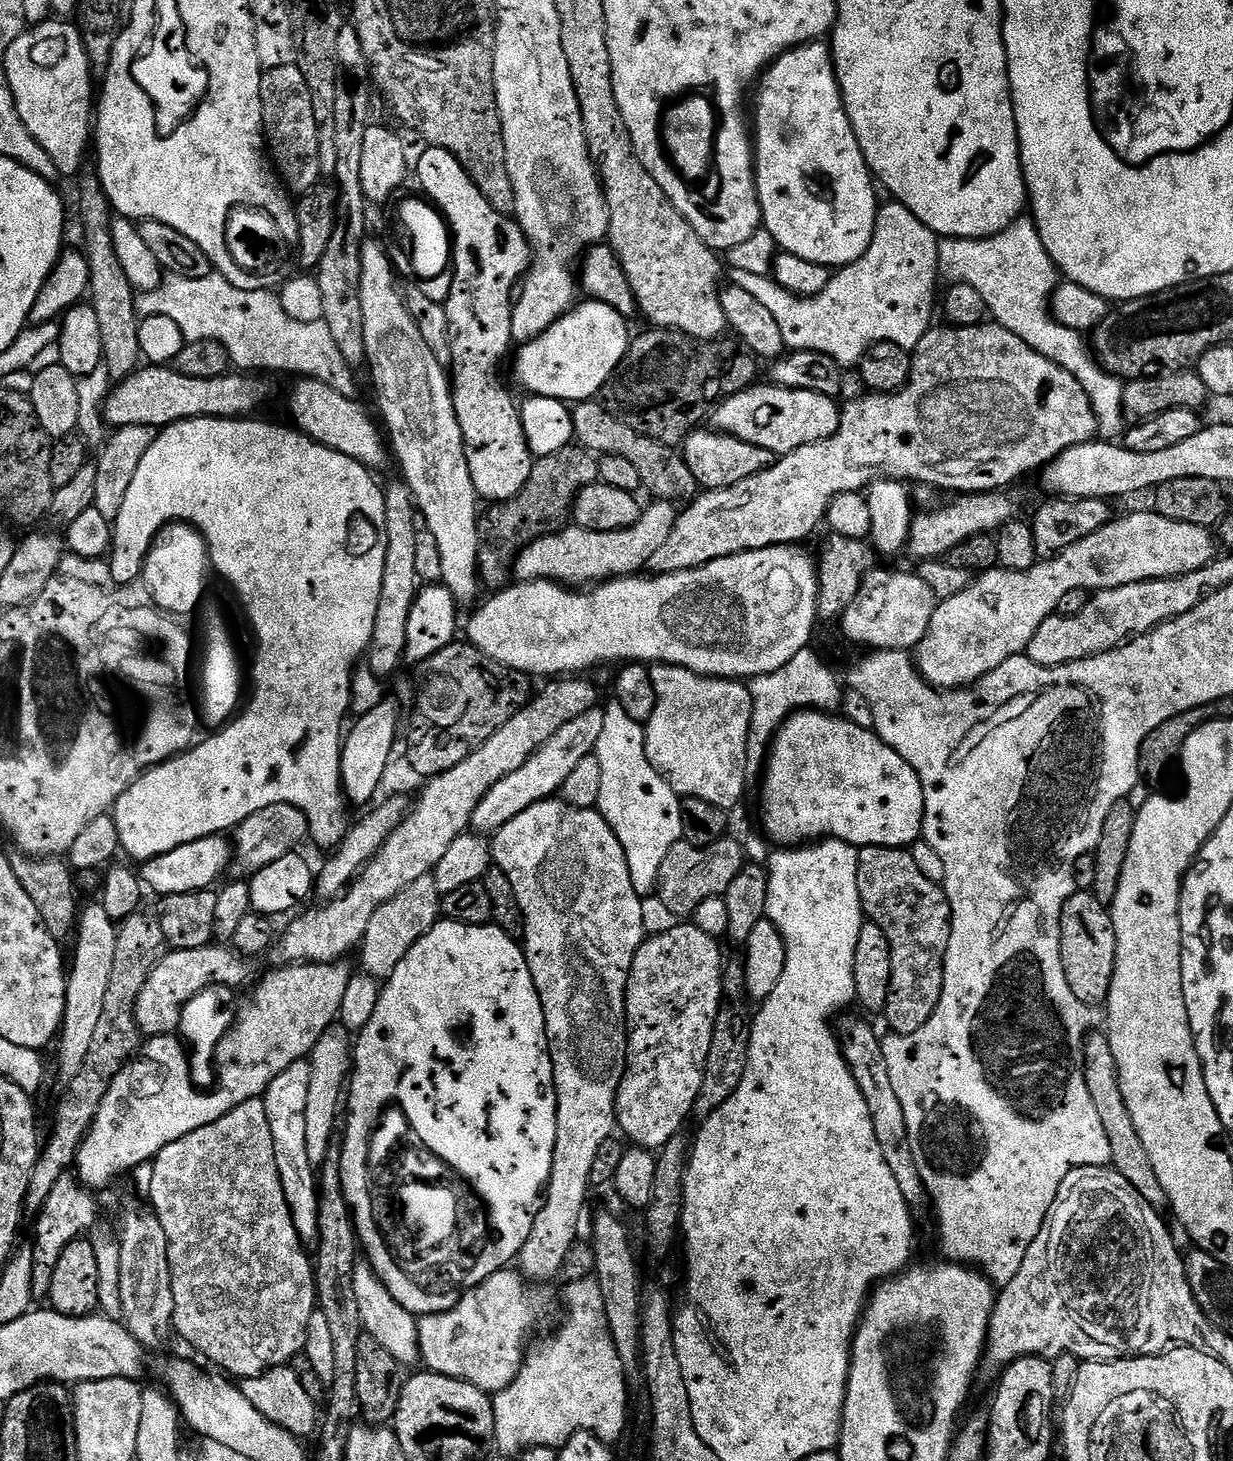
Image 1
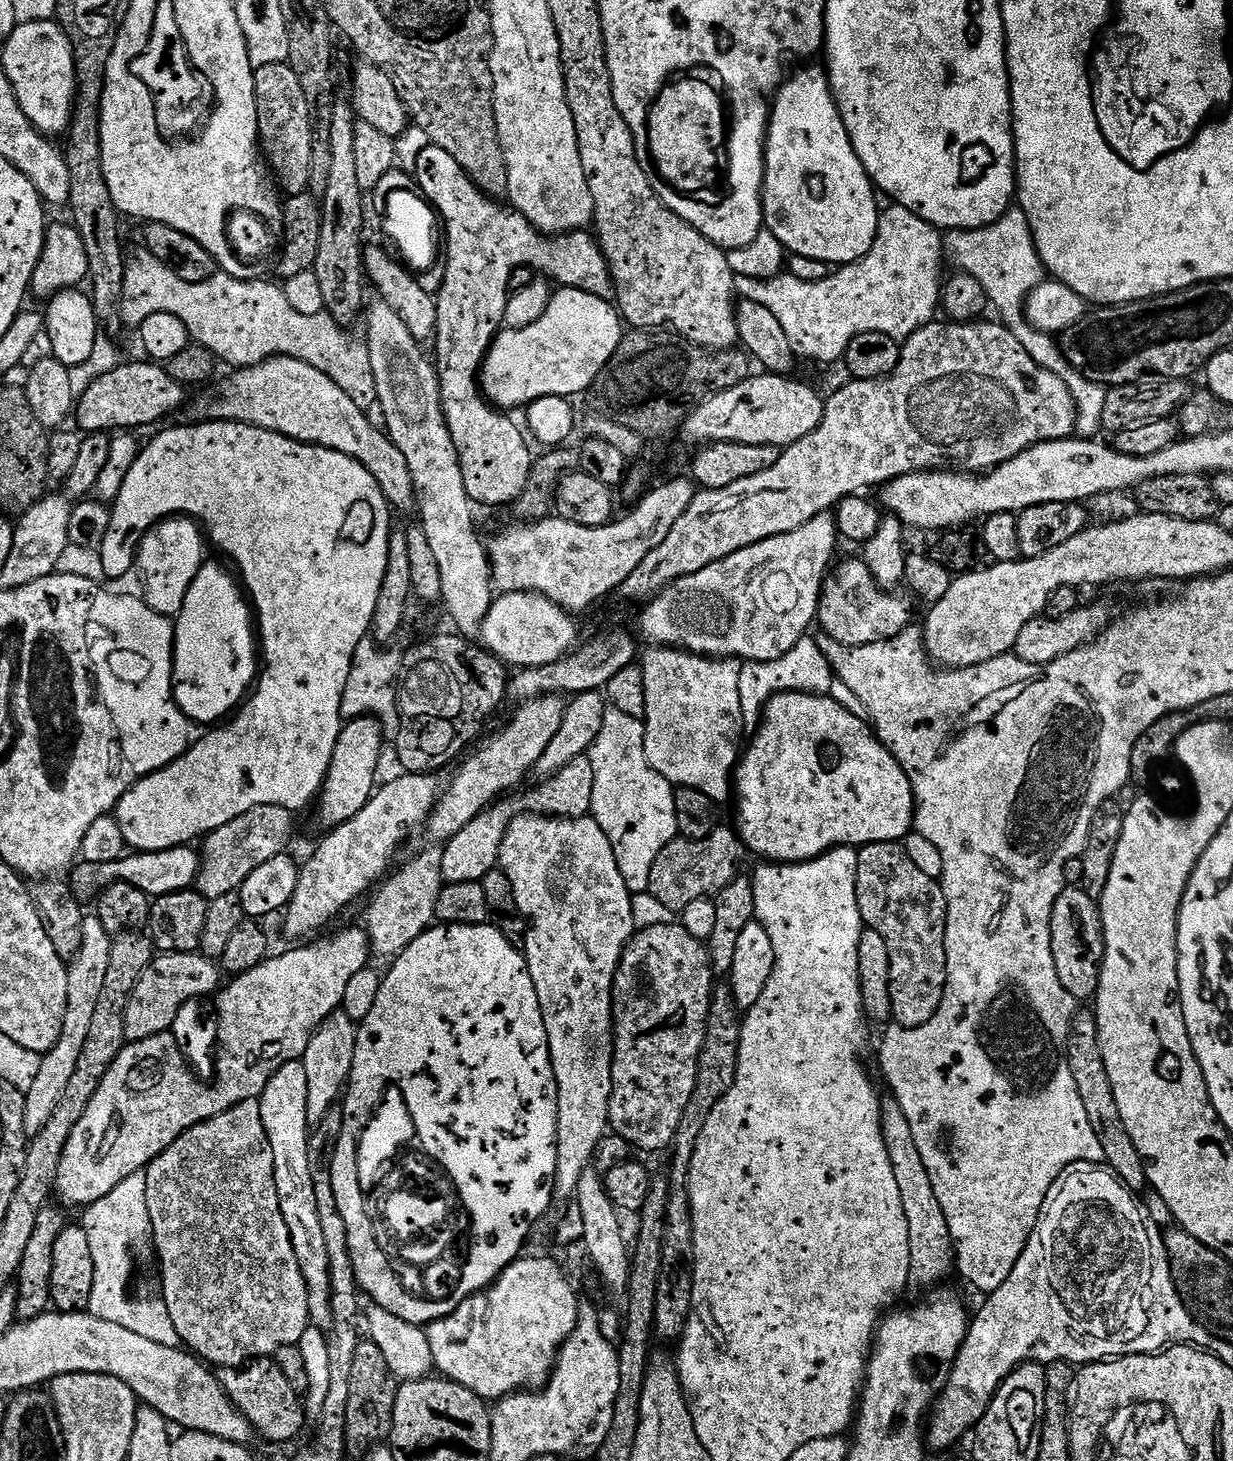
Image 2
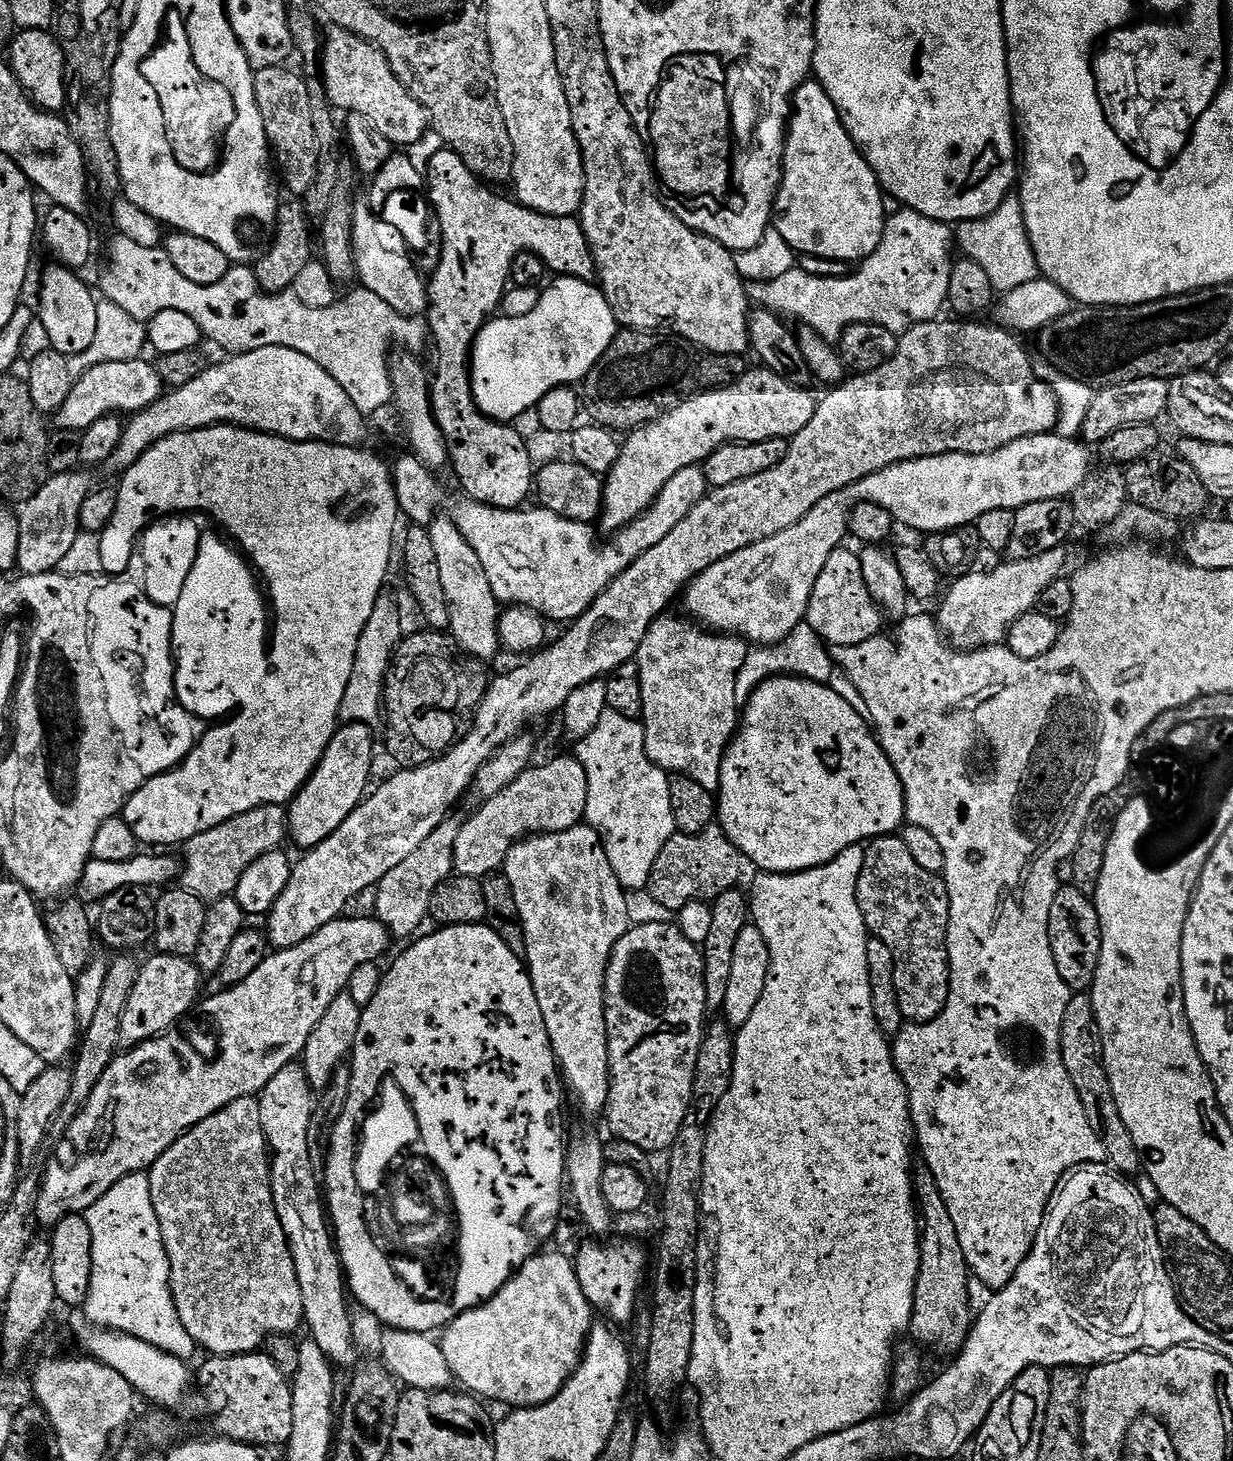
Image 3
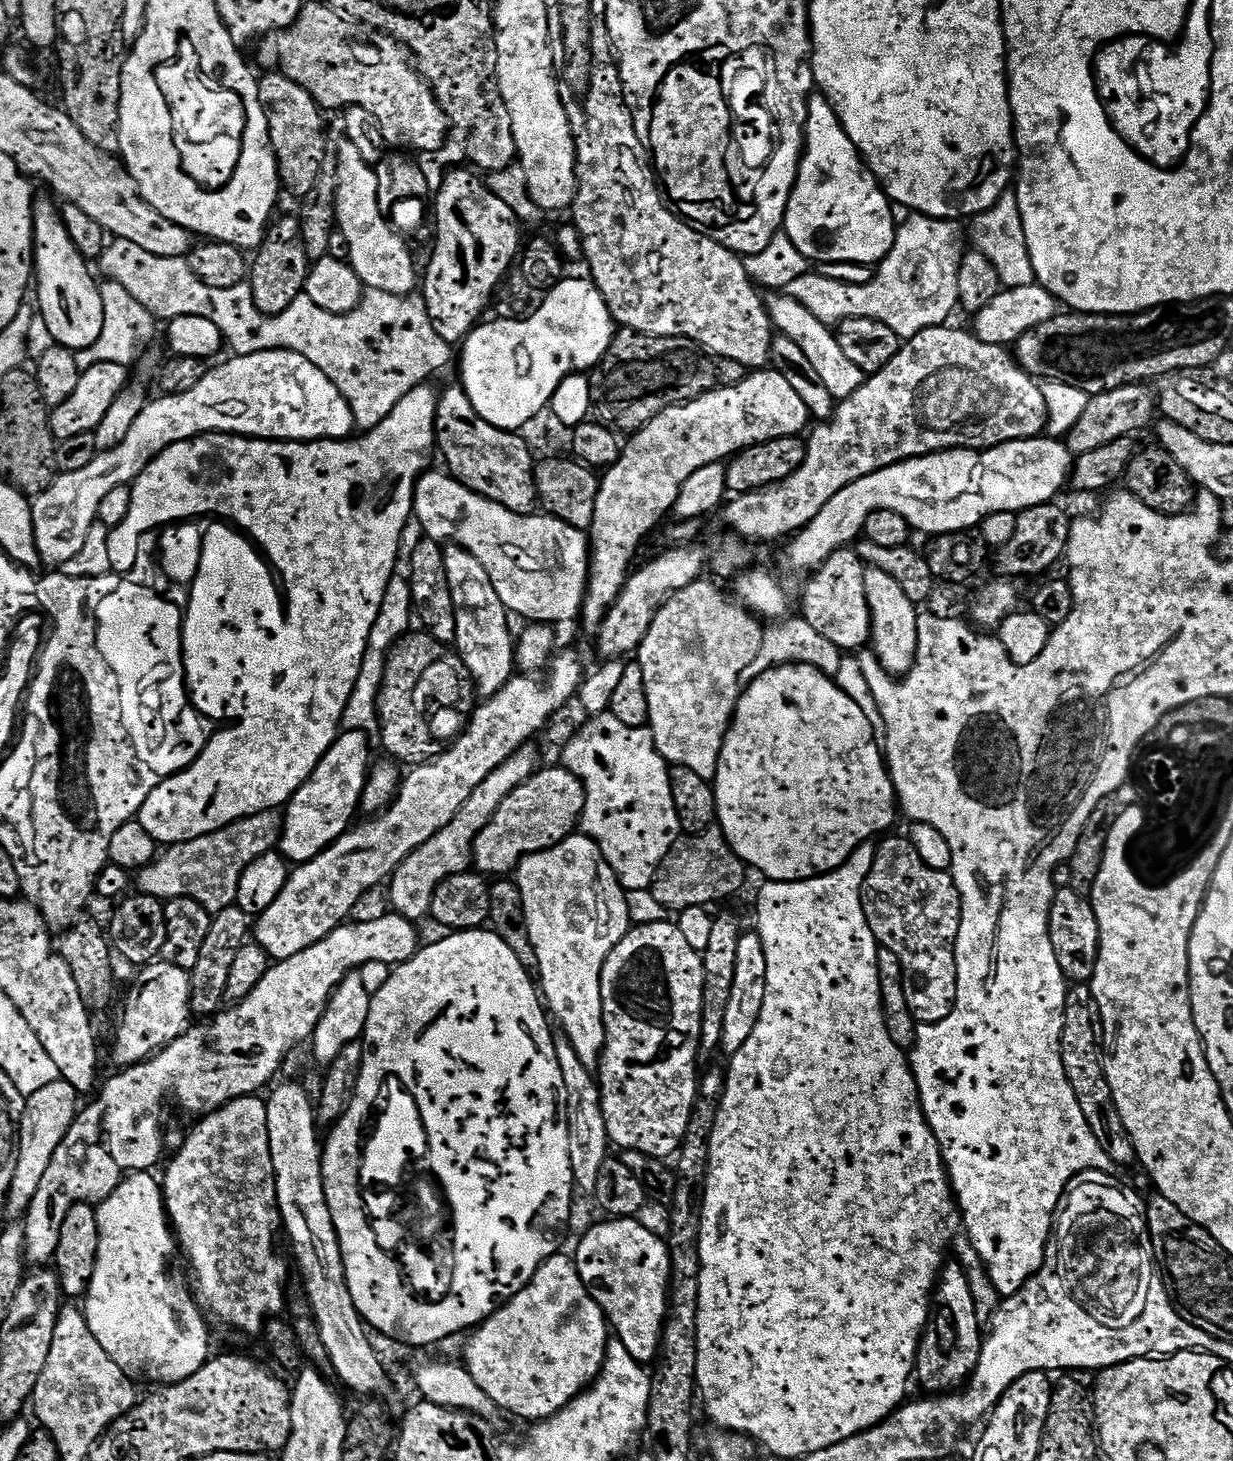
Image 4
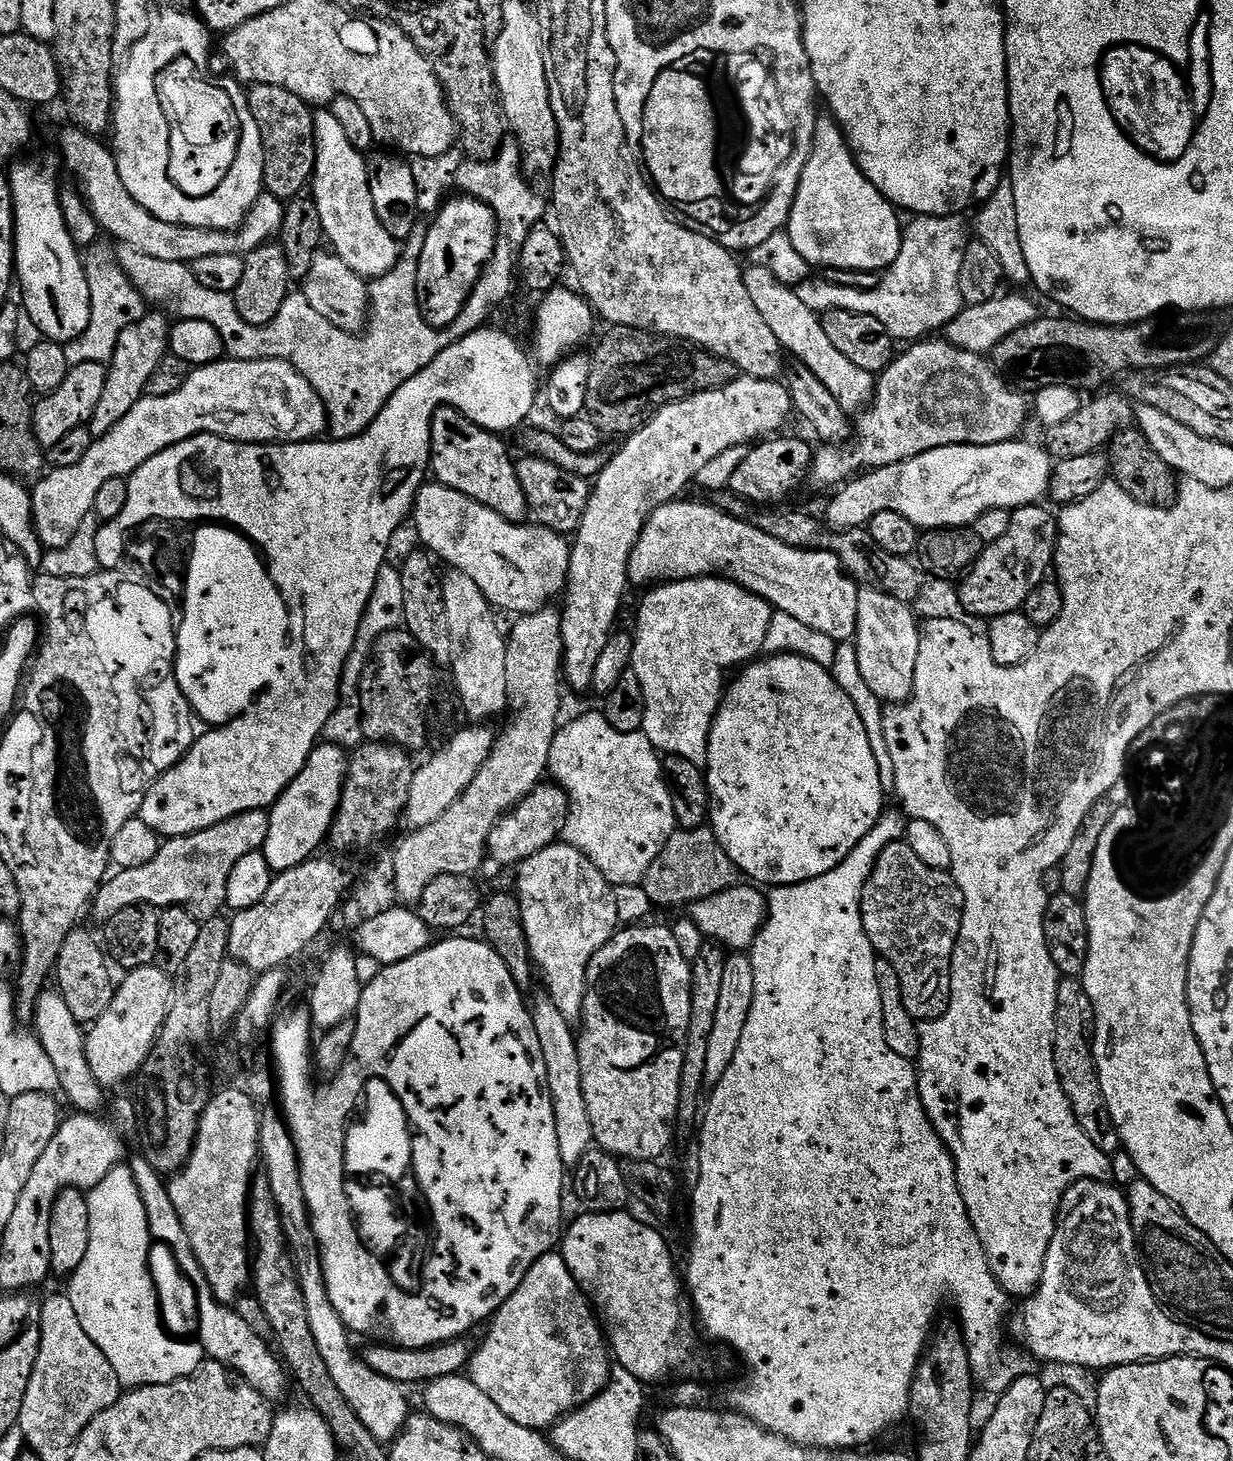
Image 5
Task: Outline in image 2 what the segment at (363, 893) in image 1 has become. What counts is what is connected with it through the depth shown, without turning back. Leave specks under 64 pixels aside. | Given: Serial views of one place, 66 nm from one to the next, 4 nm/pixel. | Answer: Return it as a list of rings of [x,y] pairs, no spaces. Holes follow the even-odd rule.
[[[553,694],[541,696],[525,703],[524,709],[517,714],[516,721],[509,728],[504,729],[500,736],[490,741],[481,752],[474,753],[475,751],[473,751],[459,765],[459,767],[461,766],[460,773],[453,778],[452,785],[449,788],[447,785],[446,791],[441,795],[435,812],[428,819],[426,832],[441,842],[451,840],[454,834],[458,834],[458,830],[470,826],[470,822],[474,822],[474,818],[478,818],[483,812],[488,811],[497,797],[501,794],[511,793],[508,792],[511,788],[518,787],[527,778],[528,772],[530,776],[538,758],[542,758],[542,754],[546,754],[546,746],[550,746],[550,742],[554,742],[554,734],[560,732],[569,707],[564,700],[563,695]]]

